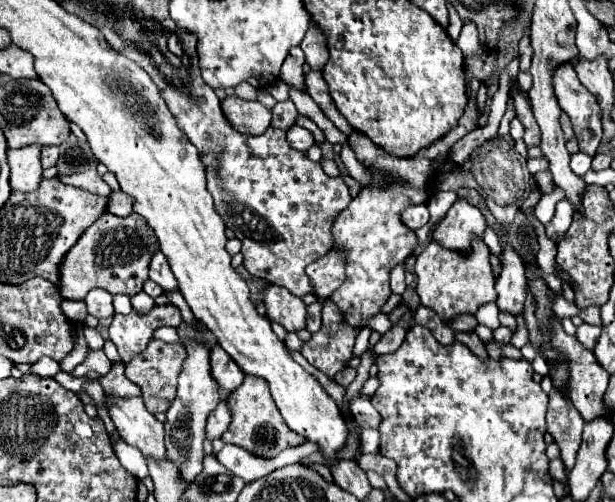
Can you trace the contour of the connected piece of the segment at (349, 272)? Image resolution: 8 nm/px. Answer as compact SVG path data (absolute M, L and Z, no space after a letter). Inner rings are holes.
M469 66L463 68L465 84L467 84L467 108L459 120L459 124L449 130L441 140L435 140L431 146L421 148L413 158L397 158L389 154L387 150L381 150L381 146L375 146L369 136L353 130L349 134L349 144L355 150L357 160L373 174L375 184L373 186L361 186L359 194L349 202L349 206L335 218L333 222L333 248L345 250L345 282L323 302L323 326L319 332L311 334L307 342L301 346L301 354L307 358L309 364L313 364L317 370L327 374L329 378L335 378L337 372L341 372L347 362L353 356L355 338L363 326L363 320L373 318L381 314L381 308L391 296L389 286L389 272L403 264L405 258L413 252L417 246L417 234L409 230L401 222L401 210L425 204L431 196L431 188L435 188L439 178L439 168L433 164L437 158L449 158L451 146L461 140L465 134L479 128L479 110L477 110L477 90L481 82L473 78ZM385 174L393 174L393 178L403 180L401 182L387 182Z

